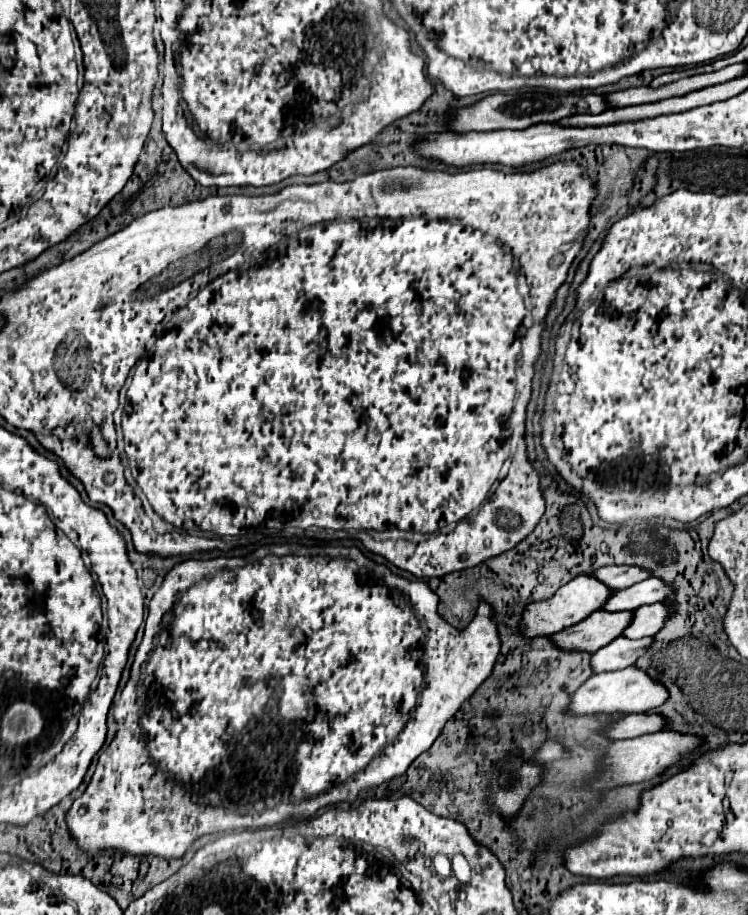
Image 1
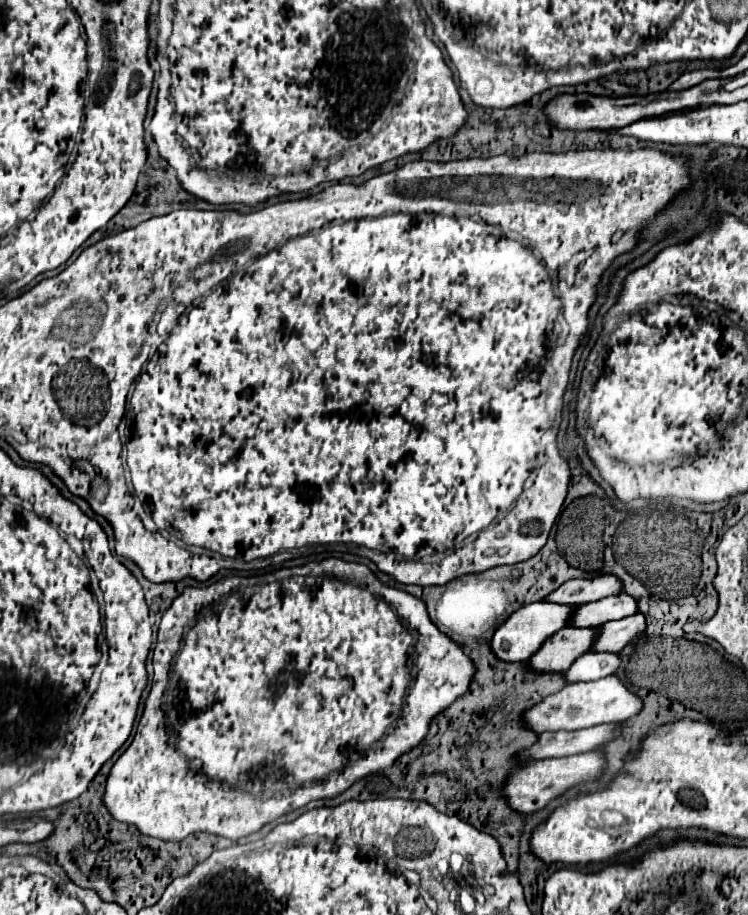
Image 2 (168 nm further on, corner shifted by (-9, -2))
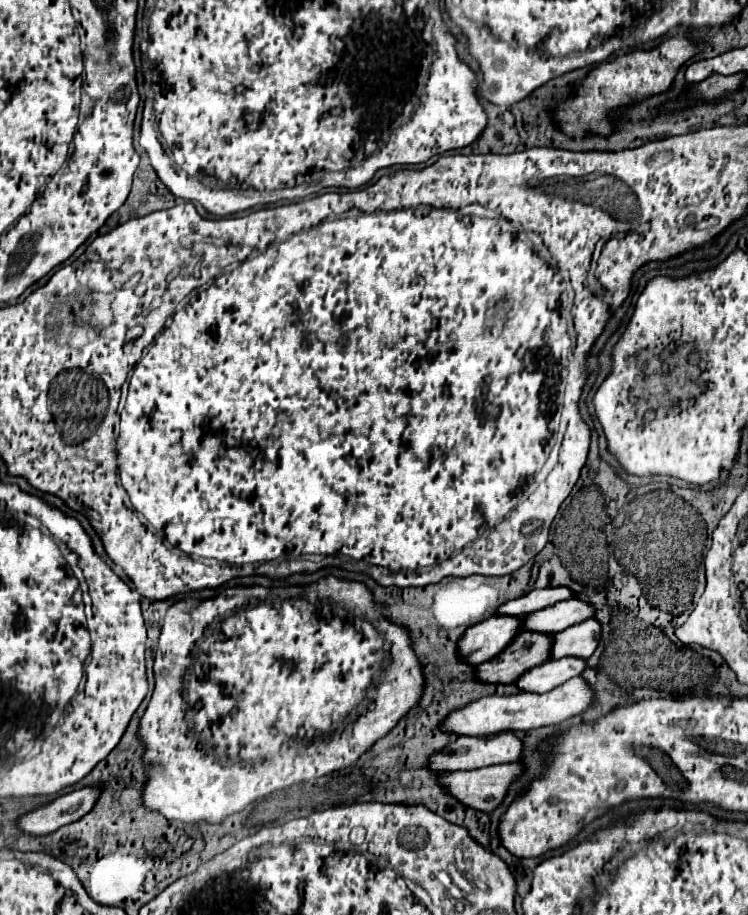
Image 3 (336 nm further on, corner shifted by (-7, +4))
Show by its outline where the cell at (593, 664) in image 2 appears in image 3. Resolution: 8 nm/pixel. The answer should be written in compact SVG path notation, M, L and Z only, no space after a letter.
M558 658L556 662L548 660L542 666L528 670L516 684L520 690L542 694L564 684L564 680L580 676L584 672L584 666L588 666L584 658Z

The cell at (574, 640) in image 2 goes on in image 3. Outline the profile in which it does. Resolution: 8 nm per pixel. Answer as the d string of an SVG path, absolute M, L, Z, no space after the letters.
M524 630L524 634L518 634L516 642L512 642L502 654L480 664L478 676L482 682L492 684L516 682L524 672L550 660L548 646L552 646L550 634L534 634Z

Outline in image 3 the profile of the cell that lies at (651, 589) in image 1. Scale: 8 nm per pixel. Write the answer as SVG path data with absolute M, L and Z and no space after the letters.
M572 598L572 600L564 600L554 606L528 614L524 618L524 630L558 634L560 630L566 630L568 626L574 626L576 622L594 618L594 614L596 614L596 608L592 602Z

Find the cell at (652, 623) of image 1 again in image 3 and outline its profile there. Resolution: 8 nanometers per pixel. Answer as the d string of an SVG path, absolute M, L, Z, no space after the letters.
M596 618L570 626L568 630L554 634L552 658L564 658L564 656L590 658L598 648L600 638L602 638L602 624Z

